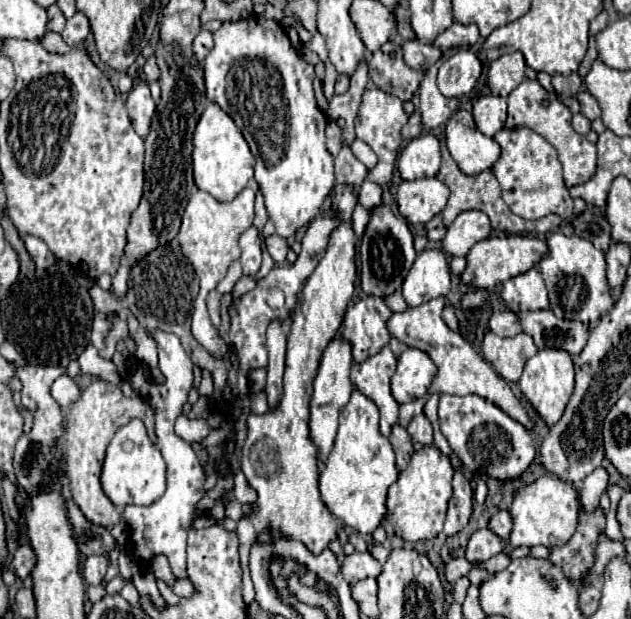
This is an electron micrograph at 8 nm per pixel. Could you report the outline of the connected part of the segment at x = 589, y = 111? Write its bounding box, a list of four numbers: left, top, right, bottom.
[577,91,601,121]

